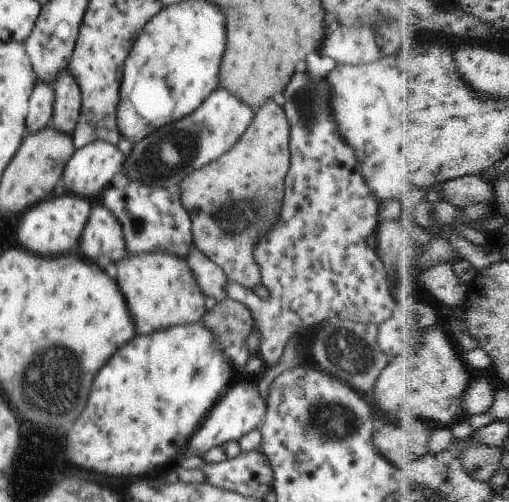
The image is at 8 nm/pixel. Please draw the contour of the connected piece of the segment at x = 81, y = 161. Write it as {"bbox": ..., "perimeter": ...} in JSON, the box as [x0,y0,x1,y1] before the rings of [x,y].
{"bbox":[62,140,126,201],"perimeter":[[[97,140],[76,149],[67,162],[62,178],[68,194],[95,201],[112,178],[126,166],[126,156],[116,145]]]}

